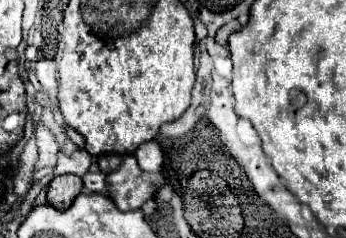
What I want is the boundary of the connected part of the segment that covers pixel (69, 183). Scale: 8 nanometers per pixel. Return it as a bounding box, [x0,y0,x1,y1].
[48,175,82,211]

